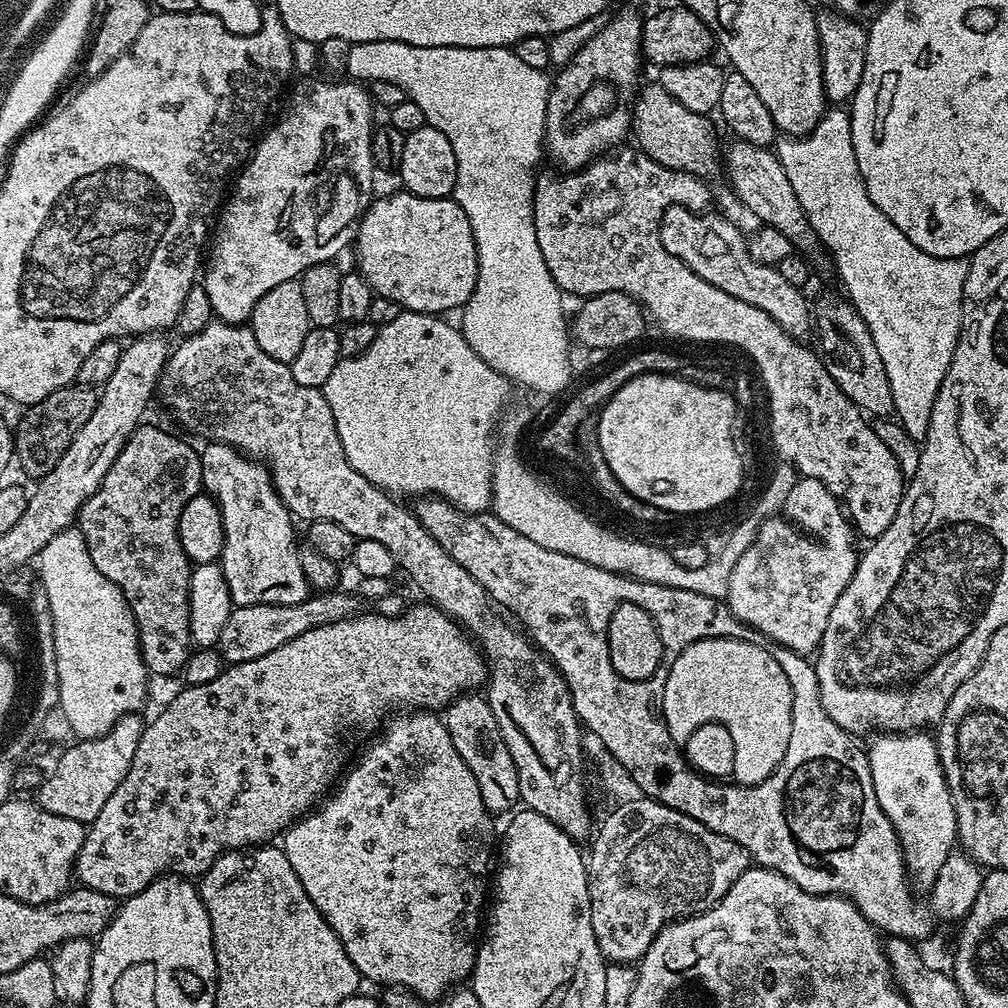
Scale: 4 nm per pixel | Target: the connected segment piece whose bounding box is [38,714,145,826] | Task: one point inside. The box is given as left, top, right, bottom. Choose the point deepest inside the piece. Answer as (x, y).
(89, 771)

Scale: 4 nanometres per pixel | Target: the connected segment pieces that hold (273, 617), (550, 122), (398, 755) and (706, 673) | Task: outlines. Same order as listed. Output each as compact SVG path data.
M328 590L309 596L294 606L278 606L276 603L262 603L257 606L233 607L230 618L219 638L218 651L225 663L241 664L254 661L278 646L300 637L306 630L330 625L336 621L348 620L359 613L360 602L352 594Z
M632 8L622 9L609 24L603 23L599 27L594 36L574 54L568 64L557 71L560 73L551 81L546 106L544 146L547 155L552 155L553 162L564 167L561 169L582 169L593 160L611 153L617 146L625 143L624 135L627 137L632 127L632 105L638 85L641 83L643 29L644 16L641 13L636 13Z
M416 710L411 714L397 716L400 716L397 720L387 721L380 741L373 748L366 749L361 754L360 761L349 772L347 769L343 773L342 779L335 785L331 795L319 807L309 811L308 815L301 816L283 832L282 847L290 866L294 866L294 874L298 874L302 882L302 890L310 894L310 902L314 902L324 921L331 926L334 934L338 934L350 962L354 962L361 977L365 981L373 980L376 984L384 984L383 986L399 986L406 992L413 992L417 998L425 1002L435 1002L453 986L467 981L472 975L472 967L476 961L478 933L482 928L480 907L483 904L485 907L486 904L484 875L488 872L488 863L491 860L493 863L494 860L494 848L492 852L494 816L486 810L482 802L482 793L478 791L478 782L474 774L470 774L470 766L466 766L466 762L462 762L462 754L454 750L454 742L450 742L450 734L443 719L432 710Z
M702 639L686 647L677 661L670 666L661 710L671 740L677 746L682 746L700 726L708 722L719 722L732 735L734 766L731 779L743 786L757 785L758 782L765 781L781 764L788 749L792 735L793 708L790 682L768 648L740 639Z

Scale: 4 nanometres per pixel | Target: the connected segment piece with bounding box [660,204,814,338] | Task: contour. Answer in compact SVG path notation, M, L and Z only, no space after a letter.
M670 206L666 214L660 219L660 233L662 234L662 246L674 258L678 258L694 274L698 274L710 286L718 286L718 290L726 290L734 298L746 302L750 306L758 306L786 334L797 338L804 338L807 332L814 328L814 312L804 301L805 293L799 288L790 286L786 278L782 278L779 267L758 262L748 253L748 242L745 233L740 233L724 216L708 216L692 212L686 206Z

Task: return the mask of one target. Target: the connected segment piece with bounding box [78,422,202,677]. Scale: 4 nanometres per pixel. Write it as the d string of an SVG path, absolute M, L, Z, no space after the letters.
M141 423L126 442L126 446L122 446L118 458L102 478L97 492L91 494L81 507L78 527L86 538L86 546L94 566L98 566L98 570L102 570L102 574L122 590L134 614L136 629L140 635L140 653L149 673L153 677L172 676L175 672L176 675L183 673L184 664L194 651L190 638L188 601L193 565L182 550L182 542L178 538L178 518L186 502L201 495L202 466L199 451L195 447L192 449L174 433L148 423Z

